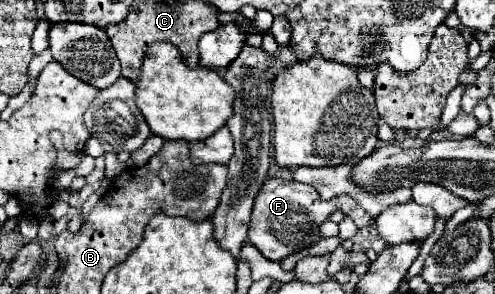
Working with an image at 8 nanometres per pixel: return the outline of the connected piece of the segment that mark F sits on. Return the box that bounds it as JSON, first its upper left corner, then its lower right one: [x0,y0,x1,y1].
[248,178,340,262]

